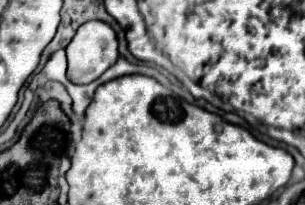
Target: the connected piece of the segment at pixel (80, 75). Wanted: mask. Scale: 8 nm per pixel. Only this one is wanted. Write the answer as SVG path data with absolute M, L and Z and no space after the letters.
M100 20L86 22L78 28L72 42L66 46L68 78L74 84L94 82L118 60L116 32Z

